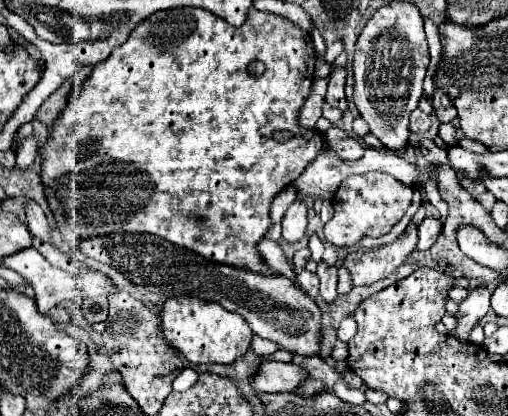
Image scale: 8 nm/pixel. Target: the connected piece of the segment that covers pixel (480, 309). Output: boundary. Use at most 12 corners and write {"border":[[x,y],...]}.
{"border":[[474,287],[458,303],[456,337],[470,331],[490,309],[490,291]]}

